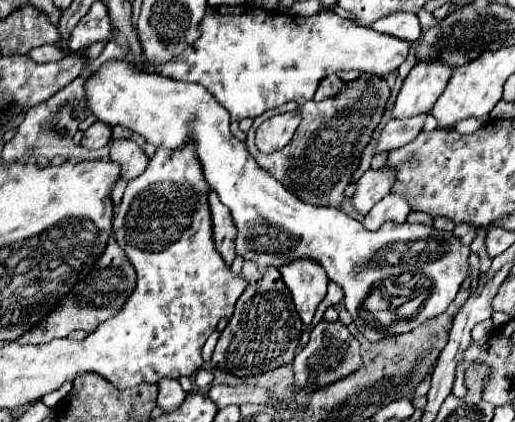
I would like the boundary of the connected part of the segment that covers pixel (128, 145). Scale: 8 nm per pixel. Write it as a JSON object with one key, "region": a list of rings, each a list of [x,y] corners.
{"region":[[[117,139],[117,141],[113,141],[109,157],[111,157],[111,161],[119,163],[121,179],[125,179],[125,181],[131,181],[131,179],[139,177],[145,171],[147,163],[149,163],[145,153],[131,139]]]}

